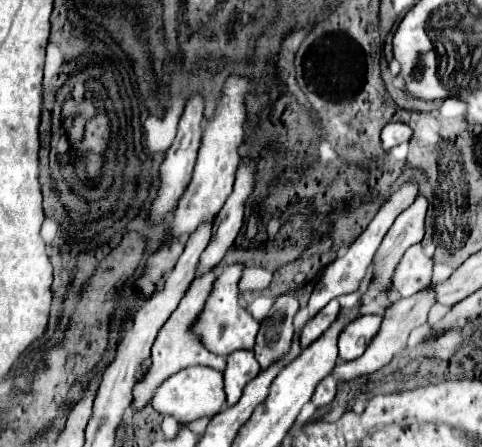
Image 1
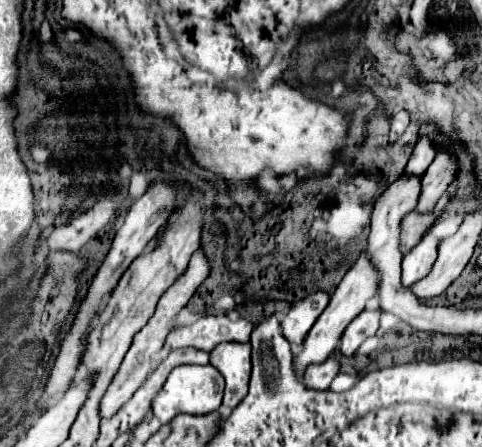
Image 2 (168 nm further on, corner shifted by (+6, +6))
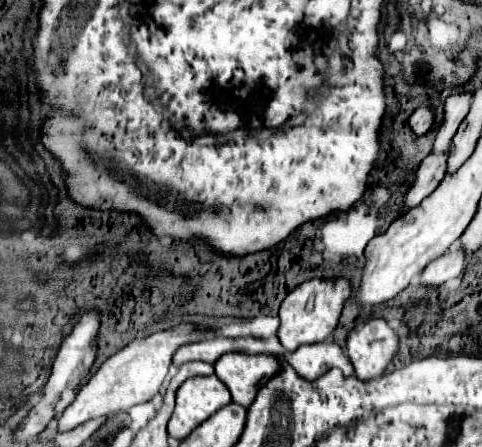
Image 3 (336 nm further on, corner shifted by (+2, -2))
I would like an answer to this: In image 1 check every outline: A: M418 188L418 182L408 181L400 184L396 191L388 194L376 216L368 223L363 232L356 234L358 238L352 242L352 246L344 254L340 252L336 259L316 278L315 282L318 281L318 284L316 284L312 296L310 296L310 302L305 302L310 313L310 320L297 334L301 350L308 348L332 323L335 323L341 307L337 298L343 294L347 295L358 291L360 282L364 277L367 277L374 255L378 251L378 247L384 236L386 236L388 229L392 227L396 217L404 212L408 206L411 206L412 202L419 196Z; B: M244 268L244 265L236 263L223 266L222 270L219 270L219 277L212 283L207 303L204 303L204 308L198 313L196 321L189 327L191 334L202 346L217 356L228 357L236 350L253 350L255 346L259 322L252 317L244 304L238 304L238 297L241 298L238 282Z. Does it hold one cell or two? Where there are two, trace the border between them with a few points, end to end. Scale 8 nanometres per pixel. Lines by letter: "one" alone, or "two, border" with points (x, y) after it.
A: two, border (336, 299), (332, 299), (310, 318)
B: one

